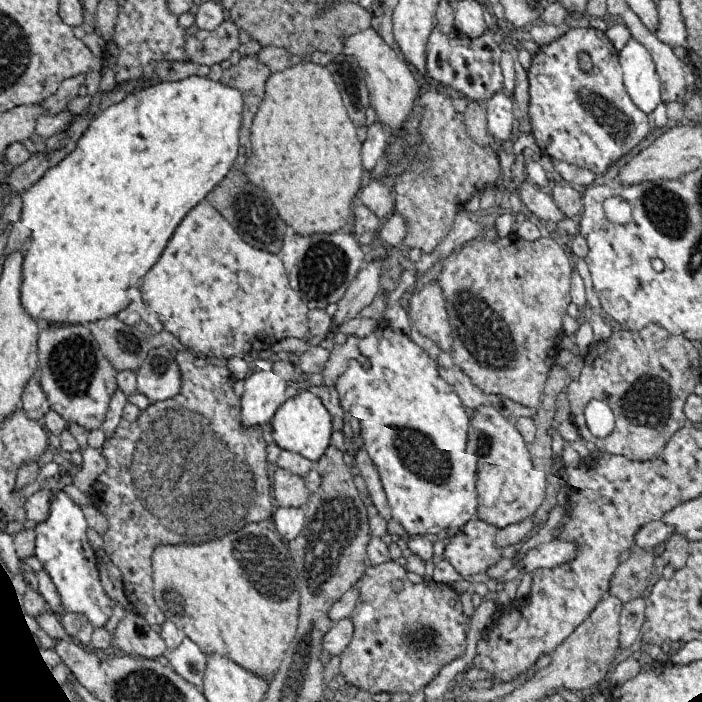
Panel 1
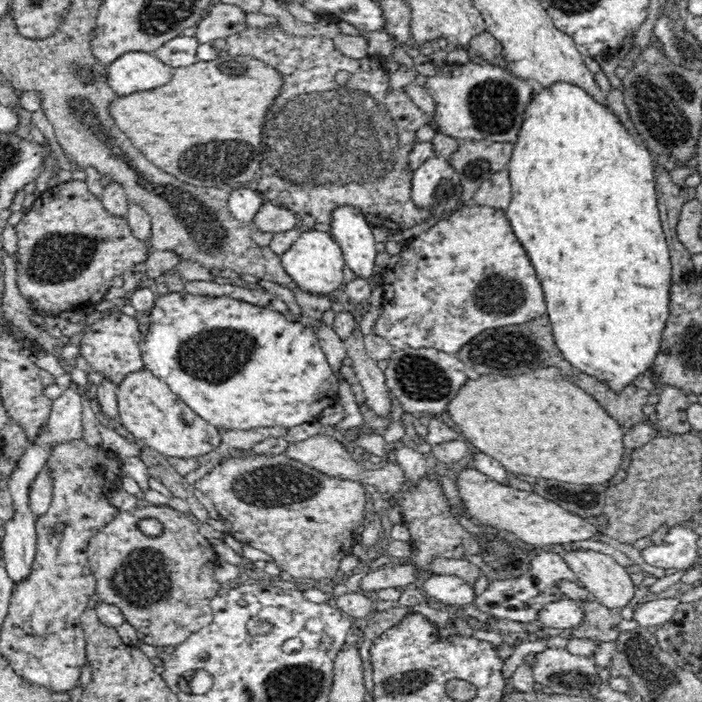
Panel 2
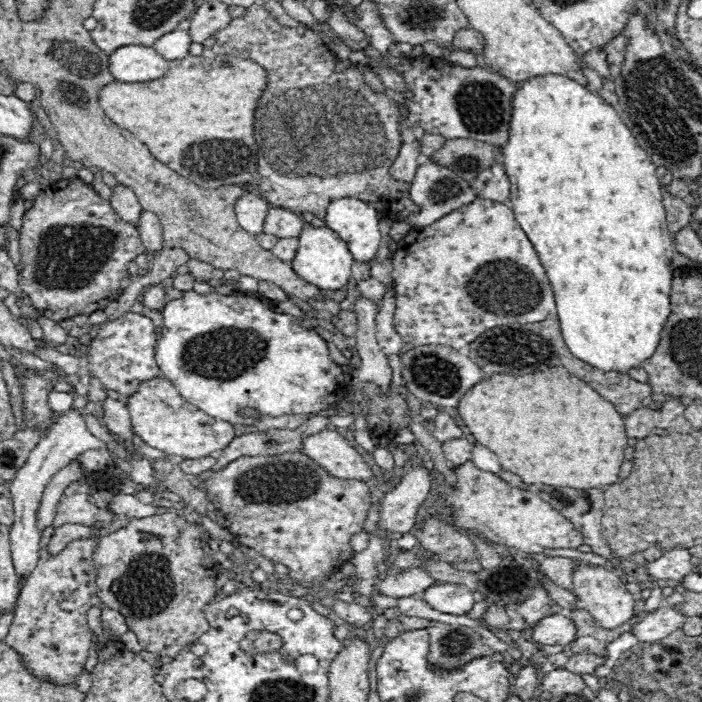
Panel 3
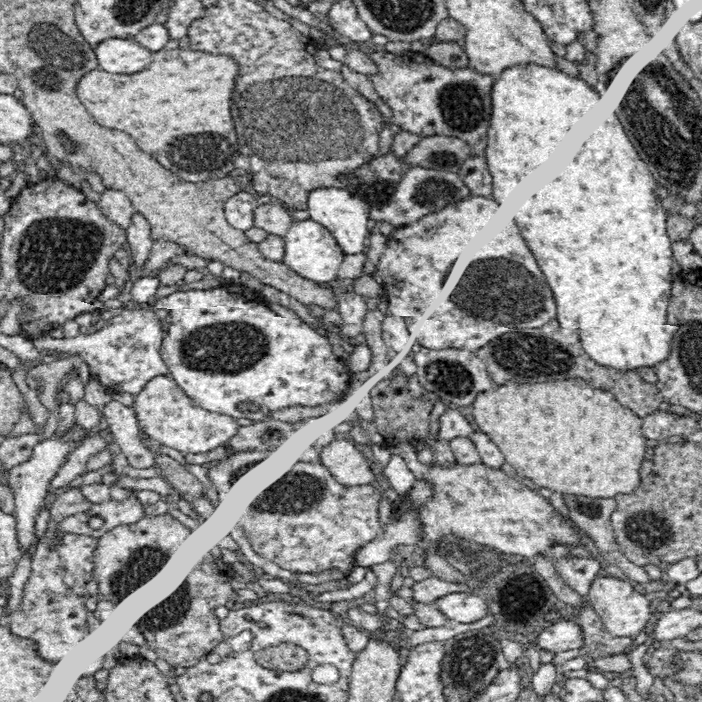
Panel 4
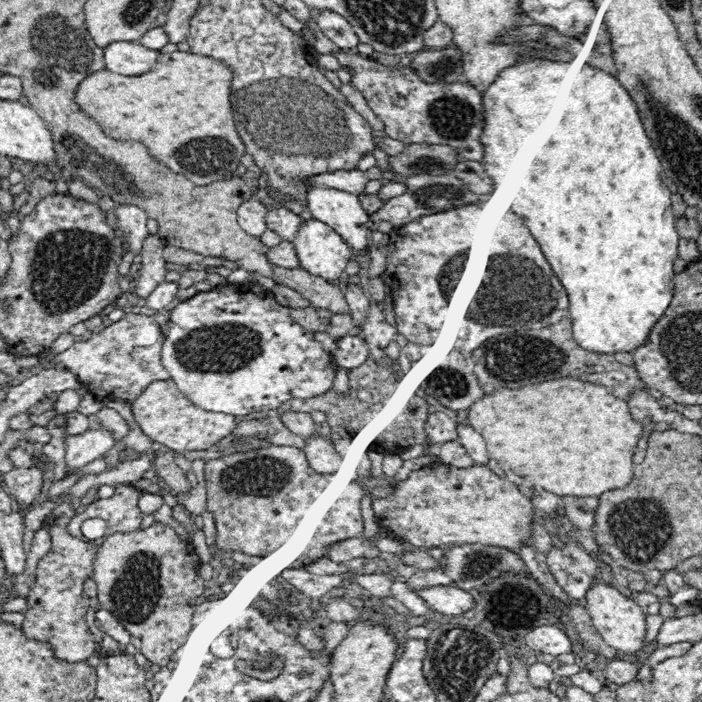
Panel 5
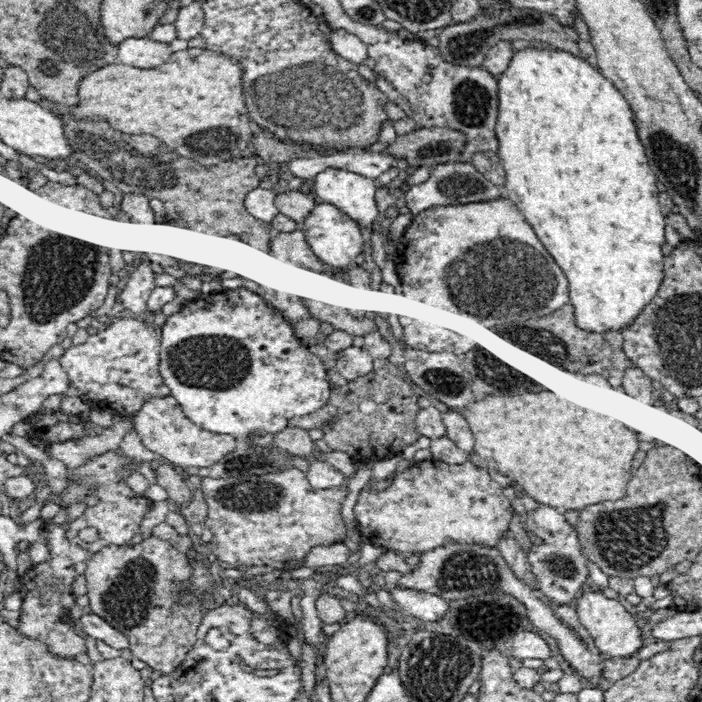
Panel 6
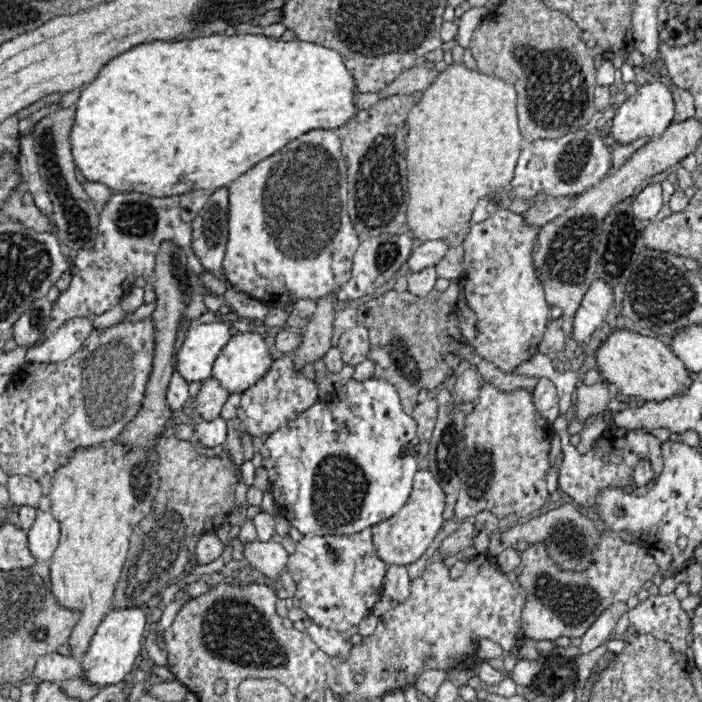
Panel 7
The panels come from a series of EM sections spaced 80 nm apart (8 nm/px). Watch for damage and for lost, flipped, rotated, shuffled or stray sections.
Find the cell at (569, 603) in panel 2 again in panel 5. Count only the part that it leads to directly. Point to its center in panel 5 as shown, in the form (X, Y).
(548, 639)

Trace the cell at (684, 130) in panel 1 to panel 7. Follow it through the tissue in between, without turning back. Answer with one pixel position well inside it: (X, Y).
(643, 366)

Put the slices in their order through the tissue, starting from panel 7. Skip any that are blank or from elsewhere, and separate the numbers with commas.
7, 6, 5, 4, 3, 2, 1

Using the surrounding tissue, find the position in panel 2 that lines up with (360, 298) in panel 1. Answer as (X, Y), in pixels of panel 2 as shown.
(373, 397)

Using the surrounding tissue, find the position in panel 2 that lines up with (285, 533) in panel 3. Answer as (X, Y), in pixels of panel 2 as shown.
(281, 533)

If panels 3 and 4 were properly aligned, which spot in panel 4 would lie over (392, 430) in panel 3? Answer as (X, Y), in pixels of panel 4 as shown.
(403, 432)

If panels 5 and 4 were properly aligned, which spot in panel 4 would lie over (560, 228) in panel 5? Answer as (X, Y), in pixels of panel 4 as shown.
(550, 231)

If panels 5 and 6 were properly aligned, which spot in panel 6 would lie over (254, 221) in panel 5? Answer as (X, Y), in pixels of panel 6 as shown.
(263, 206)

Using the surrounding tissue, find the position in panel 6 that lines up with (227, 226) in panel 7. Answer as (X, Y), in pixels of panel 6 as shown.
(468, 203)

